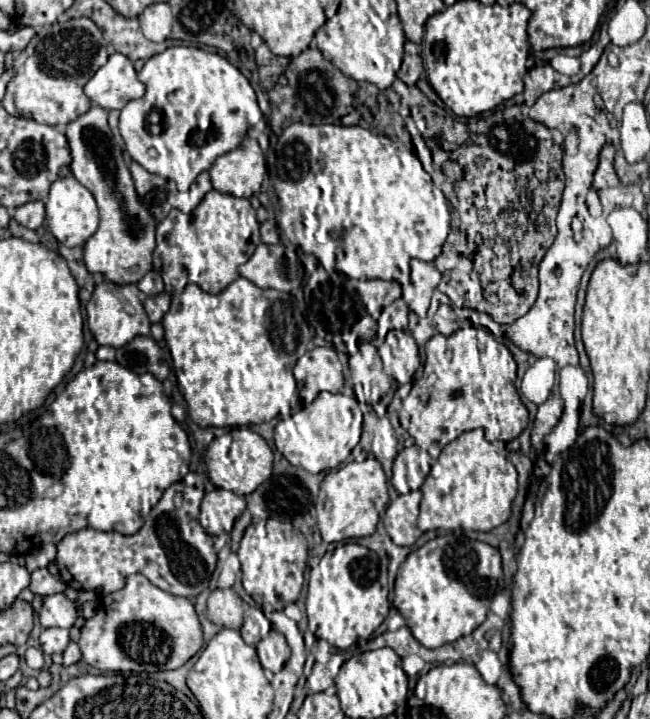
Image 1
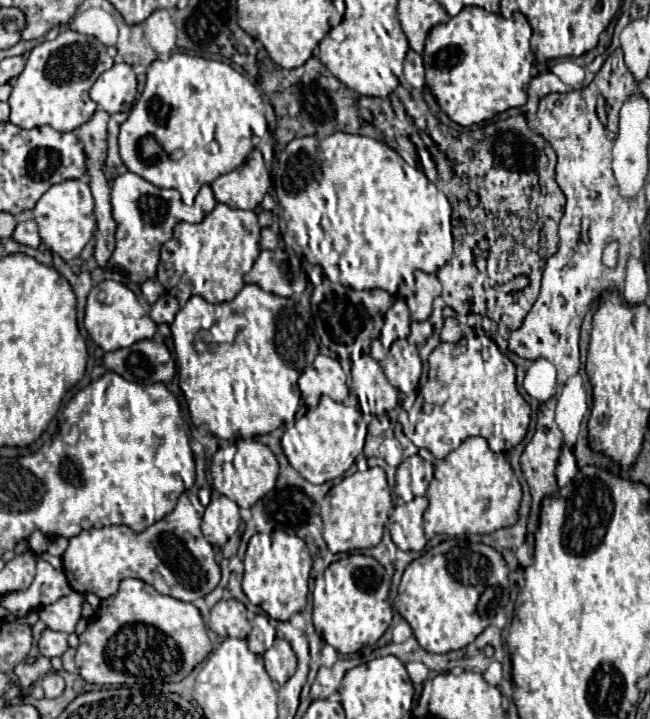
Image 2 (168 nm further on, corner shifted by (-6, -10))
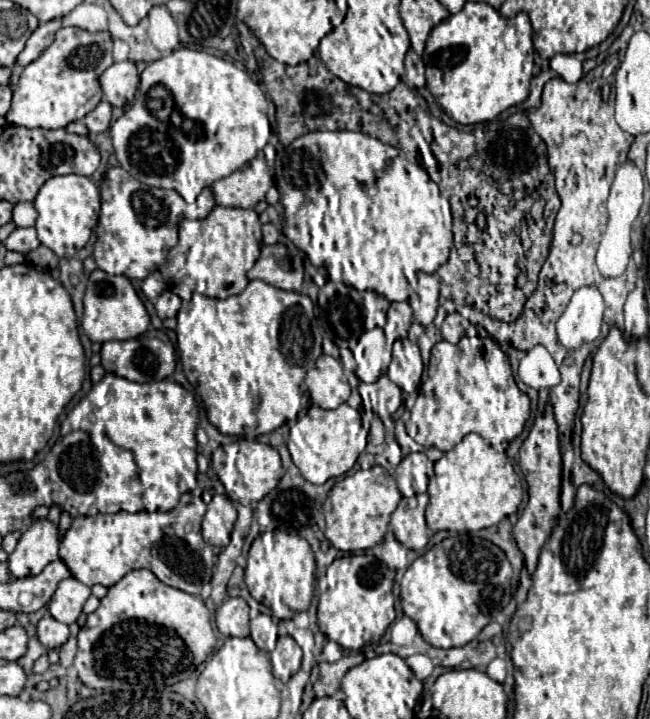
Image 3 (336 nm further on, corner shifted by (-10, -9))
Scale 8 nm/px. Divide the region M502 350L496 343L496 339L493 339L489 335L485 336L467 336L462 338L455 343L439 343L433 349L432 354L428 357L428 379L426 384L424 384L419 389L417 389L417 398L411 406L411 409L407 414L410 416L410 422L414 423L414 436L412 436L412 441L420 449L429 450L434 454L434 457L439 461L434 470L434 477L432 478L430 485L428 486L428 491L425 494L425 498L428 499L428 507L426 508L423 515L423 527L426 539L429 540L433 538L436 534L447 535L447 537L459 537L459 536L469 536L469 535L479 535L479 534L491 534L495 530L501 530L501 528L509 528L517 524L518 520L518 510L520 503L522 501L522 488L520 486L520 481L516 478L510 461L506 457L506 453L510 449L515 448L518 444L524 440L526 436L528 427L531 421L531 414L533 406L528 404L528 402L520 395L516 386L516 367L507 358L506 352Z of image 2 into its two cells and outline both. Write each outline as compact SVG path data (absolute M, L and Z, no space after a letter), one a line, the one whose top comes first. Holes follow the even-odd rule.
M489 335L485 336L467 336L462 338L459 341L456 341L455 343L439 343L435 348L433 349L432 354L430 354L428 357L428 379L426 384L424 384L419 389L417 389L417 398L415 402L413 403L413 406L411 406L411 409L407 414L410 416L410 422L414 423L414 428L416 428L416 432L414 432L414 436L412 436L412 441L414 445L416 445L420 449L429 450L434 454L434 457L438 461L441 461L443 458L446 458L452 450L455 450L455 448L458 448L466 438L470 438L473 436L480 436L488 442L488 447L490 447L490 450L496 452L496 453L507 453L510 451L510 449L515 448L518 444L524 440L524 436L526 436L528 427L531 421L531 414L533 412L533 409L530 410L530 408L533 408L533 406L528 404L528 402L520 395L520 392L517 390L516 386L516 367L510 360L510 358L507 358L506 352L502 350L499 345L496 343L496 339L493 339Z
M473 436L439 461L425 494L428 507L423 515L423 527L427 540L436 534L448 538L491 534L517 524L523 493L506 455L490 450L484 438Z

